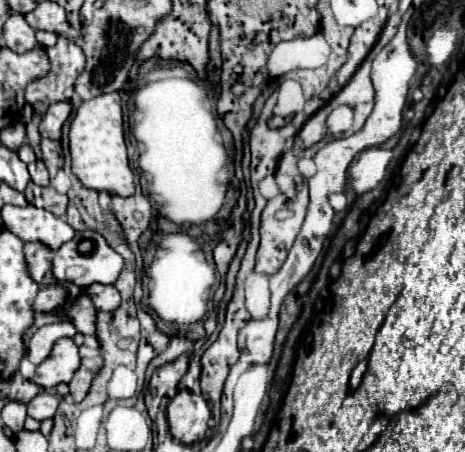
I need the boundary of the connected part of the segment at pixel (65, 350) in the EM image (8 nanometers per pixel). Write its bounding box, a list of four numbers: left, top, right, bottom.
[33,338,81,388]

